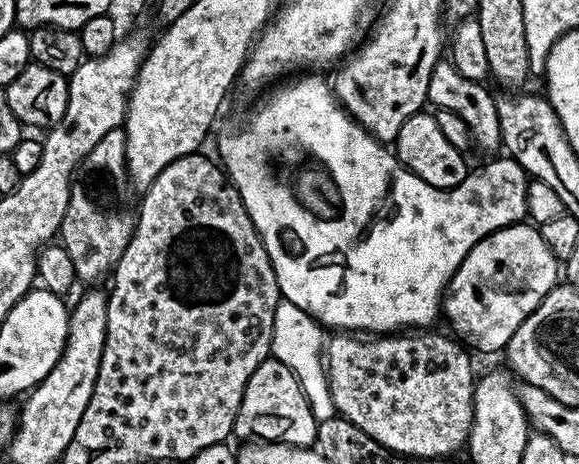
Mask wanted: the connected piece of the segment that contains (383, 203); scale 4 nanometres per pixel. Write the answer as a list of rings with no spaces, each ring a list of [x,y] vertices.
[[[301,75],[290,85],[278,84],[264,94],[265,98],[254,107],[250,113],[242,117],[229,117],[220,122],[217,133],[217,153],[219,164],[229,178],[229,184],[237,188],[241,196],[243,207],[247,215],[251,215],[251,223],[255,231],[261,236],[263,247],[267,247],[267,255],[273,264],[275,279],[281,288],[282,298],[295,307],[303,307],[307,315],[314,317],[320,325],[329,331],[352,331],[357,335],[392,335],[398,331],[408,330],[410,327],[429,327],[443,309],[445,290],[449,287],[449,280],[455,271],[467,259],[471,247],[477,241],[492,235],[496,229],[506,229],[508,225],[515,225],[526,220],[527,214],[527,187],[530,178],[525,169],[508,155],[497,155],[481,170],[471,171],[463,179],[461,185],[450,189],[431,187],[431,183],[423,183],[419,175],[405,168],[397,159],[396,152],[389,153],[382,142],[376,141],[358,121],[354,121],[338,103],[328,80],[324,81],[321,75]]]

